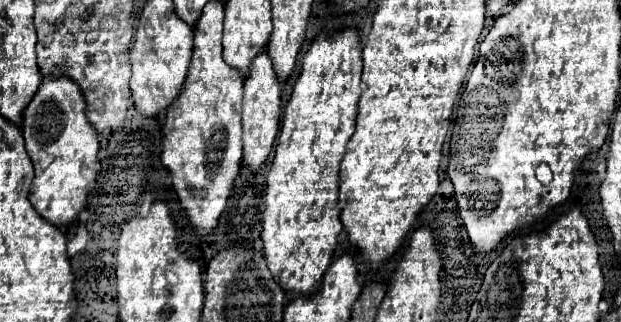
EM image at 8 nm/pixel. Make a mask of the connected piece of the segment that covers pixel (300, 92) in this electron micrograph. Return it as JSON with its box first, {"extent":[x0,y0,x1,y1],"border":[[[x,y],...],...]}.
{"extent":[261,28,363,300],"border":[[[355,28],[333,34],[321,32],[303,56],[301,74],[285,106],[275,158],[267,174],[261,240],[267,268],[291,300],[317,292],[315,288],[337,250],[337,238],[343,230],[337,210],[339,164],[355,132],[361,70],[363,60]]]}

